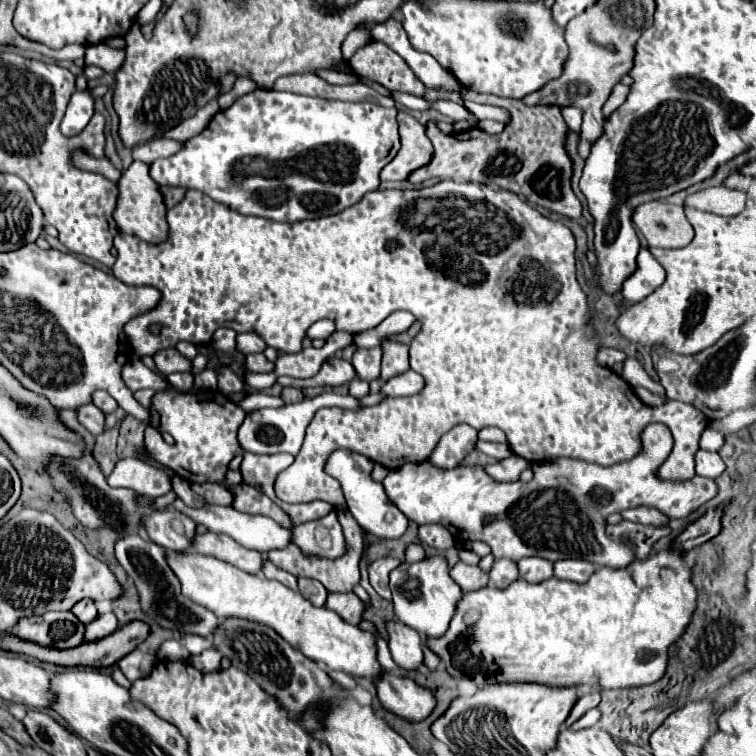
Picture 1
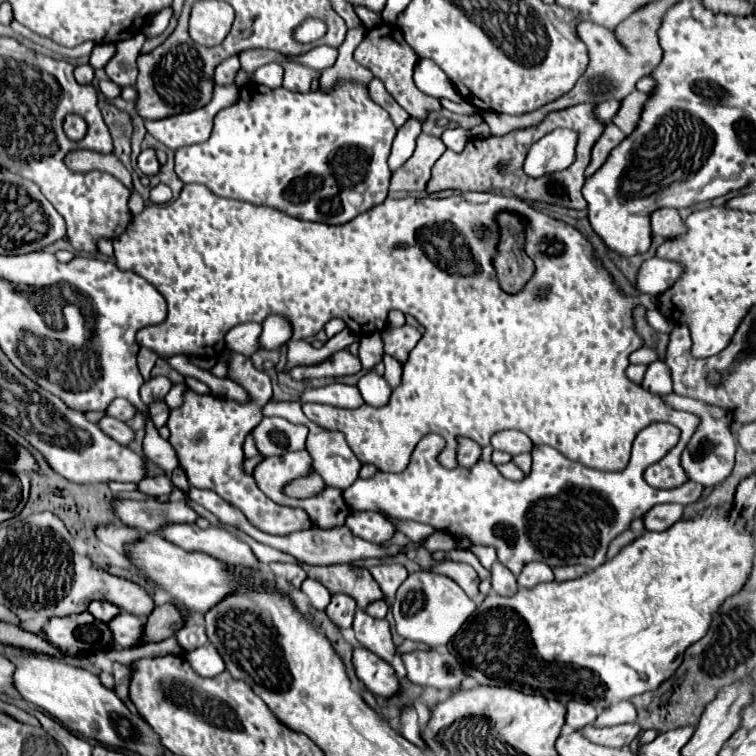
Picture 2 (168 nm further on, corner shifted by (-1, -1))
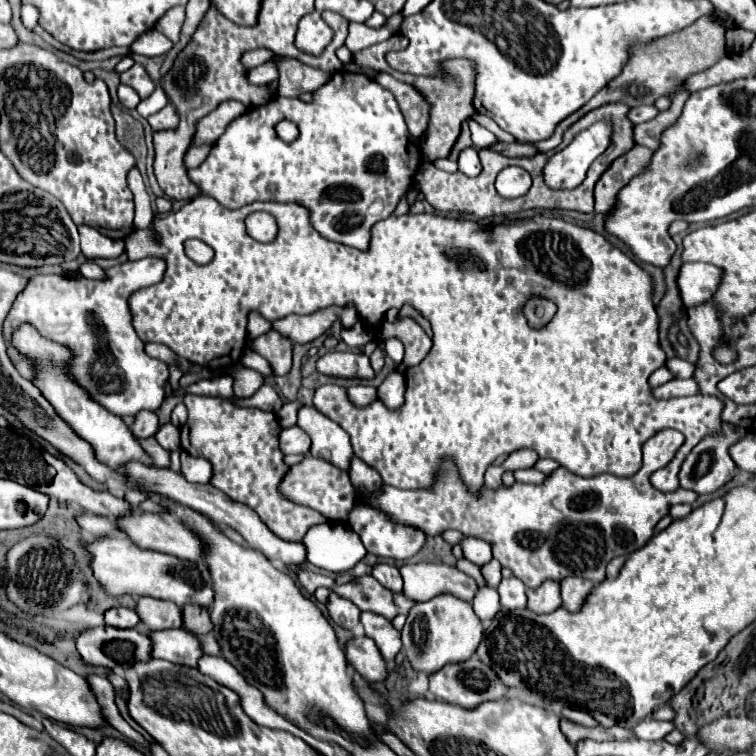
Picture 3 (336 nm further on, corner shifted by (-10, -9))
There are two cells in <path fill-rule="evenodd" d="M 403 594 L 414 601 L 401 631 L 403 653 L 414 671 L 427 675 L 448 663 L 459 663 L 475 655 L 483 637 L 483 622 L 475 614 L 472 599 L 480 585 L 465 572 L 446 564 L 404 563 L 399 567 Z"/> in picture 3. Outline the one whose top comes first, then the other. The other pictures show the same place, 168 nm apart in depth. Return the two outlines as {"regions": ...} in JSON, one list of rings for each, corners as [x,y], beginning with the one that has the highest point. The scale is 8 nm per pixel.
{"regions":[[[[404,563],[399,567],[403,579],[403,594],[416,602],[430,600],[441,593],[450,593],[472,603],[480,585],[465,572],[446,564]]],[[[441,593],[430,600],[416,602],[409,609],[401,631],[402,651],[414,671],[429,675],[445,664],[465,662],[475,655],[483,637],[483,627],[472,603],[450,593]]]]}

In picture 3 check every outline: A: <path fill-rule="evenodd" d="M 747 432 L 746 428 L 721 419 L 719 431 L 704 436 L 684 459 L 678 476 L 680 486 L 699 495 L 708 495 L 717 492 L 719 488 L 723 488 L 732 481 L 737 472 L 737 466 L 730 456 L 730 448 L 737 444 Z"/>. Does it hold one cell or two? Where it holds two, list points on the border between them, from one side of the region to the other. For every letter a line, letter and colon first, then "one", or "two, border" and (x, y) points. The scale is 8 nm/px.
A: one

